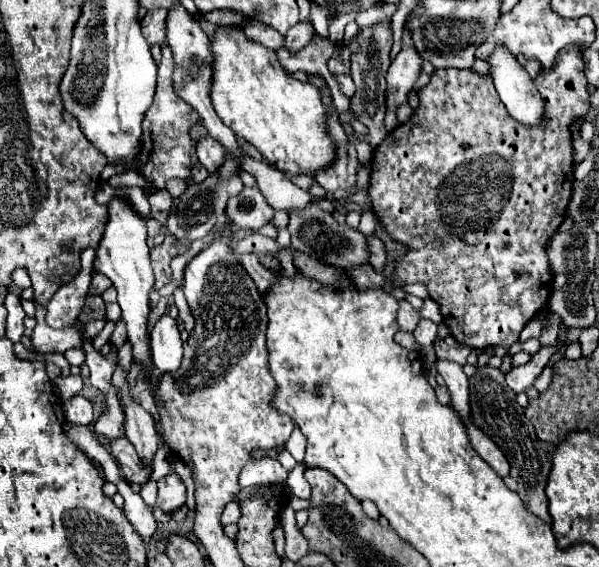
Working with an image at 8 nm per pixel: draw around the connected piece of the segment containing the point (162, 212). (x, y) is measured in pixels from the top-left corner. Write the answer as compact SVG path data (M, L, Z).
M167 189L163 191L157 191L149 197L149 203L151 203L151 217L157 219L161 225L165 225L165 219L171 211L171 205L173 205L173 197L167 193Z

